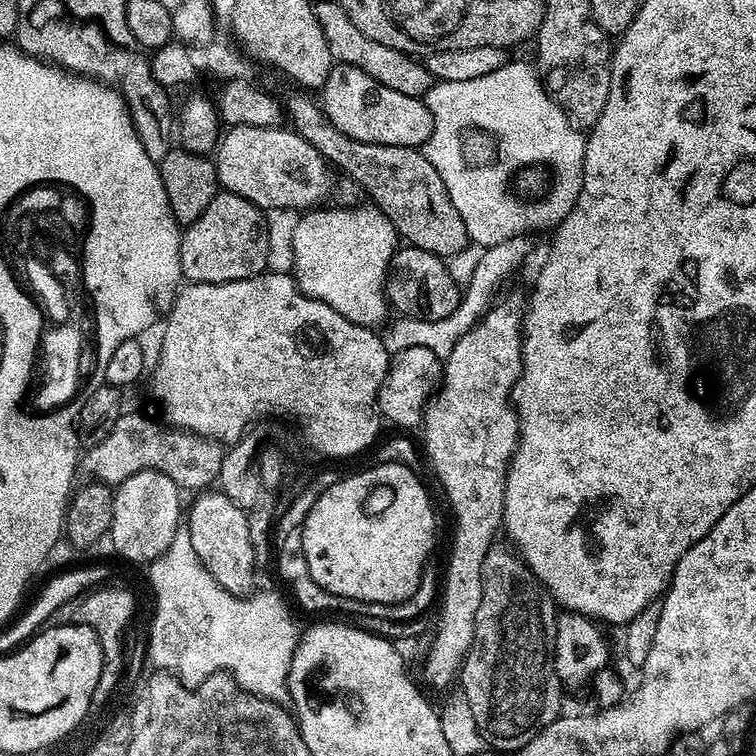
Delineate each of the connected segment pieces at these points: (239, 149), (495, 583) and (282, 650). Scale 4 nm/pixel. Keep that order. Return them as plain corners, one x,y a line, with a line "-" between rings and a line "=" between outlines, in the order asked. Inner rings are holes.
229,127
214,152
216,179
225,192
233,192
261,210
295,208
312,210
323,205
332,188
330,165
310,142
287,127
=
493,543
484,559
484,585
482,606
474,622
472,647
458,672
458,680
464,683
462,693
470,704
478,730
489,745
508,752
518,750
530,742
550,722
561,715
560,692
562,685
556,673
554,646
556,645
556,618
558,608
550,599
545,587
535,576
525,571
524,557
507,543
=
181,526
174,534
174,542
170,542
170,546
162,553
157,560
153,560
151,564
147,565
146,576
147,583
152,584
159,591
160,610
155,613
152,619
152,633
148,636
148,656
156,663
157,669
171,672
174,676
179,676
183,684
189,686
199,686
204,681
210,679
217,674
227,674
244,689
245,692
250,693
252,696
260,696
263,700
274,700
277,702
284,702
289,699
288,695
288,675
290,674
290,662
294,658
294,650
298,643
298,627
292,621
292,612
284,605
284,600
276,592
260,592
249,594
243,597
242,602
228,602
232,604
208,604
208,600
204,596
195,596
195,584
212,584
212,575
210,570
206,570
206,566
202,566
202,562
198,558
198,554
194,554
194,542
190,542
190,534
187,527

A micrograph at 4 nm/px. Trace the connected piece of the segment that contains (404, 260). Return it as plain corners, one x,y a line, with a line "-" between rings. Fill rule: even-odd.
411,246
397,247
392,256
392,263
388,270
386,281
386,300
393,309
400,311
399,315
404,318
412,318
417,315
416,300
425,317
430,320
441,320
450,314
458,306
462,295
461,285
456,285
452,272
447,268
441,257
427,252
421,248

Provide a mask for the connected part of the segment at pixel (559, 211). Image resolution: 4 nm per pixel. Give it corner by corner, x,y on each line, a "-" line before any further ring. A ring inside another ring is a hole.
509,62
494,70
494,74
485,74
483,78
473,78
470,82
441,80
433,83
430,91
422,97
432,115
432,133
428,143
423,145
423,154
430,166
438,170
438,178
442,178
450,202
454,202
454,210
458,210
462,222
466,222
469,241
473,245
480,244
481,249
525,233
535,233
535,228
559,225
578,202
582,190
585,133
549,96
537,69
528,64
-
542,164
552,164
552,172
556,175
552,180
552,200
524,205
508,189
508,183
512,175

